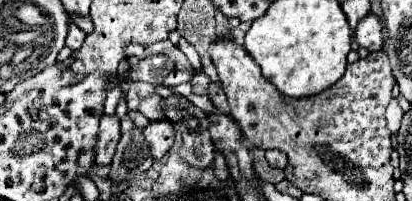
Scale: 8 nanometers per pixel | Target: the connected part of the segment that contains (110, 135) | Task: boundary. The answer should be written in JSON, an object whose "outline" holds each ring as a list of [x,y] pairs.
{"outline":[[[103,115],[101,117],[101,131],[97,139],[97,157],[95,161],[99,165],[109,165],[113,159],[113,153],[117,149],[121,137],[121,125],[115,115]]]}

